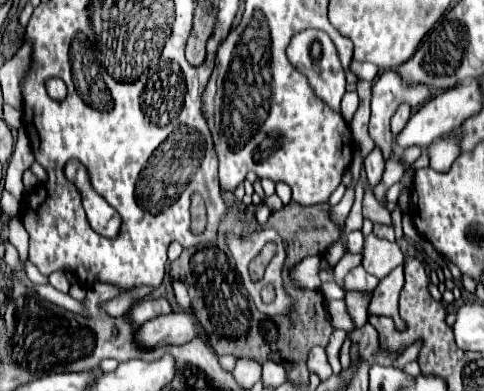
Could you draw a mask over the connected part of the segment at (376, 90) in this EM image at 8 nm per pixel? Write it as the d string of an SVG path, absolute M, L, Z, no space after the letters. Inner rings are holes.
M384 71L380 79L372 85L372 117L370 117L370 137L382 149L384 159L390 157L392 151L392 133L390 133L390 117L394 109L406 101L412 107L422 105L430 95L426 85L404 87L398 81L396 71Z

